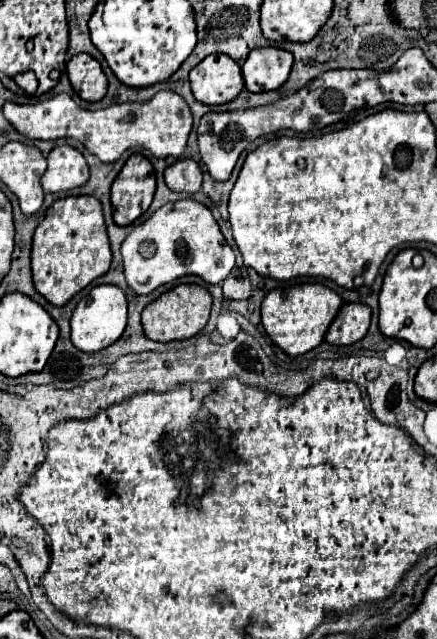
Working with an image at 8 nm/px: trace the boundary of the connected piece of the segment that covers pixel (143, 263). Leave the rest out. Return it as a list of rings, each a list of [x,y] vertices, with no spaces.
[[[178,199],[162,205],[144,223],[136,225],[122,243],[124,275],[128,285],[148,295],[164,283],[182,275],[198,275],[206,283],[218,285],[234,269],[234,251],[226,243],[212,211],[194,199]]]

